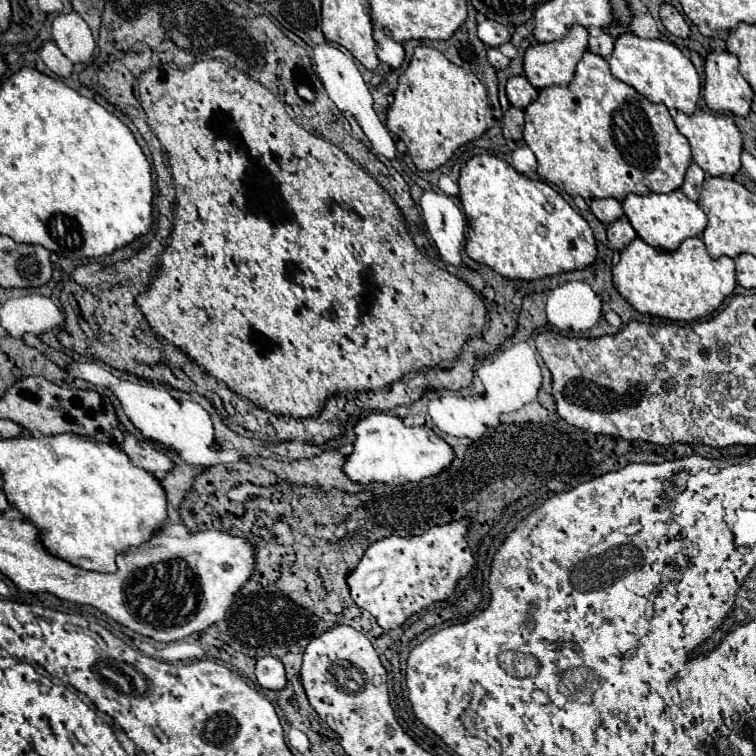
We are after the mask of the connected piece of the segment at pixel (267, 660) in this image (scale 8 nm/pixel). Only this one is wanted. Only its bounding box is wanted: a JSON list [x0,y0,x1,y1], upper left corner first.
[257,655,287,691]

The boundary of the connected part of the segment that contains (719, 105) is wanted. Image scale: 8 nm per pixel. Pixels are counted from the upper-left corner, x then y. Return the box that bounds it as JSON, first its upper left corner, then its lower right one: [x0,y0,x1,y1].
[705,51,753,117]

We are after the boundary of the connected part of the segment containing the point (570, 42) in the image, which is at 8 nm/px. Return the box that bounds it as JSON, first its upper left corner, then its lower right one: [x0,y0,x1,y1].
[523,25,587,89]

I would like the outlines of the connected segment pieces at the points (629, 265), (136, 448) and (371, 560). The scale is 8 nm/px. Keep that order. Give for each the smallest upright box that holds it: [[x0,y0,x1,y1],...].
[[613,237,735,321],[119,433,173,473],[345,517,473,629]]

